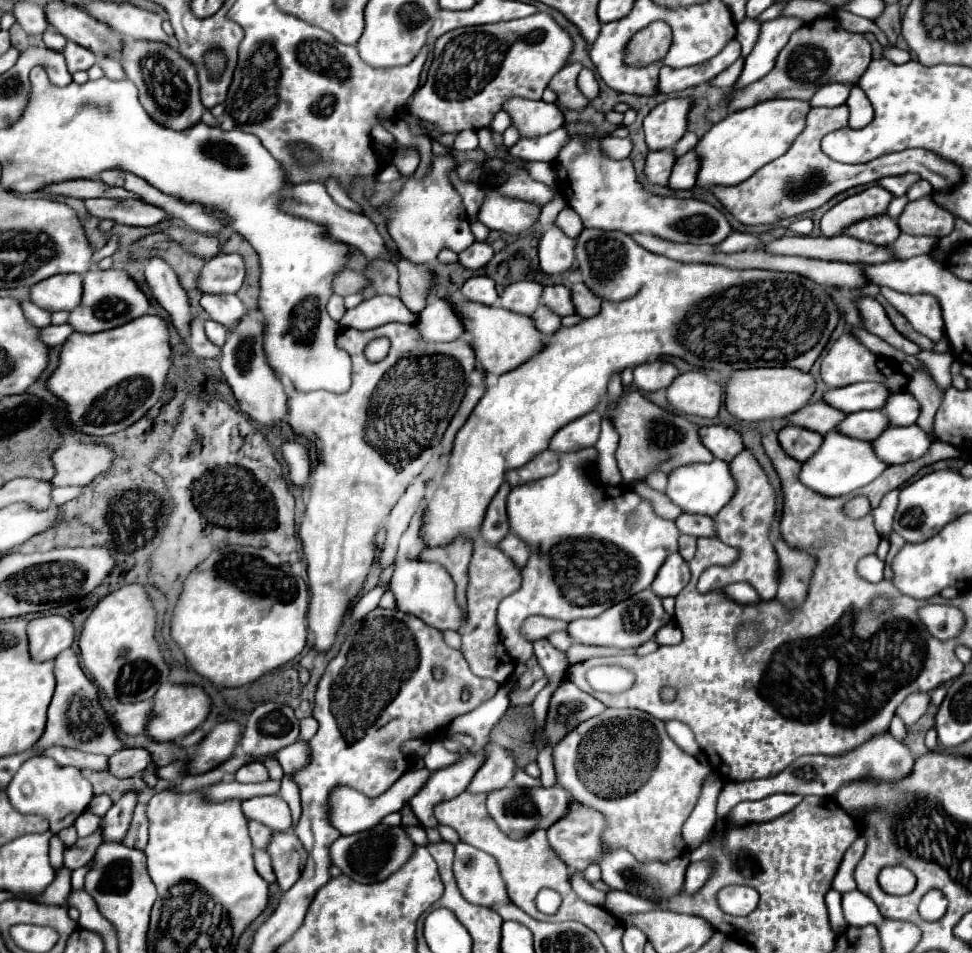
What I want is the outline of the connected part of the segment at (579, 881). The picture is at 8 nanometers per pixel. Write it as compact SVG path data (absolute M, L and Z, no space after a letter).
M574 873L574 875L572 875L572 889L574 889L574 893L576 893L582 901L586 901L586 903L590 903L590 905L598 905L598 907L604 907L604 905L606 905L606 893L594 889L594 887L582 877L582 873Z

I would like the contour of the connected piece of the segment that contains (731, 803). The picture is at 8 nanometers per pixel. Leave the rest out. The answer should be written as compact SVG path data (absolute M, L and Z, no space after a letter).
M890 733L878 735L870 739L868 743L852 749L850 753L842 757L826 757L826 755L802 755L798 757L790 767L786 767L782 773L766 779L754 779L754 781L728 781L718 797L718 817L726 817L732 807L736 807L742 801L760 801L774 793L798 793L798 795L818 795L818 797L832 797L838 793L840 785L846 785L850 781L876 781L876 783L898 783L900 777L910 773L910 767L898 767L892 761L912 761L910 749L896 741Z

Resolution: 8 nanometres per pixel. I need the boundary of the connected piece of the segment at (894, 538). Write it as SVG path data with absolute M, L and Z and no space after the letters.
M892 532L890 534L888 540L890 541L890 549L885 559L885 563L891 564L896 553L900 551L900 549L902 548L902 546L904 546L906 542L899 534L895 532Z

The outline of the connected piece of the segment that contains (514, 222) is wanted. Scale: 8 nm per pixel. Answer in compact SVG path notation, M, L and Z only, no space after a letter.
M492 191L482 203L478 219L488 229L496 229L504 233L522 233L536 223L538 215L540 215L538 205L502 197L496 191Z

